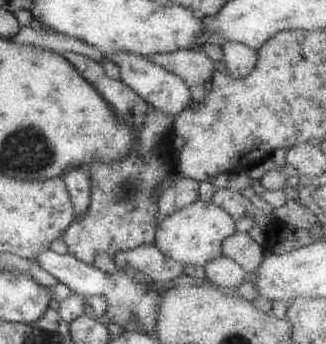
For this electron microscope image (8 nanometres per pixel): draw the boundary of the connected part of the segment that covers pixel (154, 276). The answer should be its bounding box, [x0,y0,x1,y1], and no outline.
[111,244,184,282]

